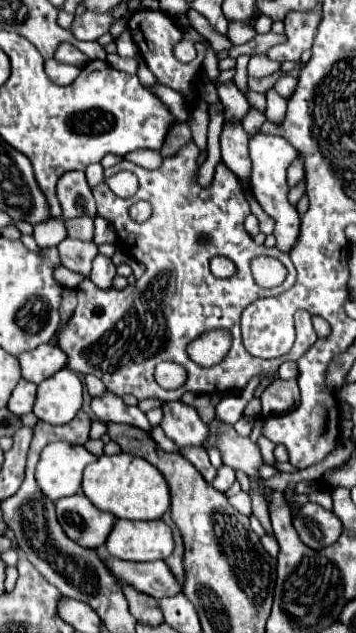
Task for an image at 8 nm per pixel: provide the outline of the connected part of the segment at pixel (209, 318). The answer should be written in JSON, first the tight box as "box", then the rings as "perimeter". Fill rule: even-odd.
{"box":[59,143,317,401],"perimeter":[[[191,143],[185,145],[177,157],[165,159],[157,171],[135,167],[125,159],[105,169],[105,175],[115,175],[119,171],[137,173],[139,191],[129,199],[117,197],[105,183],[93,189],[97,215],[113,223],[119,239],[117,245],[125,247],[133,259],[145,261],[147,271],[135,281],[135,285],[115,293],[114,287],[101,290],[89,278],[82,281],[77,287],[79,303],[75,313],[59,331],[59,347],[67,353],[67,367],[71,371],[99,377],[117,397],[131,393],[137,399],[157,397],[165,401],[177,401],[183,393],[215,395],[233,389],[245,389],[253,375],[263,371],[271,375],[277,373],[277,367],[283,361],[297,361],[317,341],[311,315],[303,311],[303,321],[295,321],[297,341],[285,357],[257,359],[245,353],[239,331],[239,317],[243,309],[261,297],[273,297],[275,293],[287,291],[295,281],[295,267],[287,253],[281,253],[277,247],[267,249],[263,245],[255,245],[251,235],[245,231],[243,221],[249,215],[249,203],[245,201],[233,171],[219,163],[211,187],[203,189],[197,185],[197,157],[199,149],[195,143]],[[141,199],[151,203],[153,213],[147,221],[135,223],[129,217],[129,207]],[[213,255],[229,257],[237,265],[237,275],[231,279],[213,277],[209,271],[209,259]],[[259,255],[275,257],[285,265],[287,277],[279,287],[265,289],[255,283],[251,275],[251,259]],[[215,327],[223,327],[231,333],[231,349],[221,363],[205,369],[187,357],[187,345]],[[161,361],[175,361],[183,365],[189,373],[187,383],[177,391],[161,389],[153,377],[155,365]]]}

